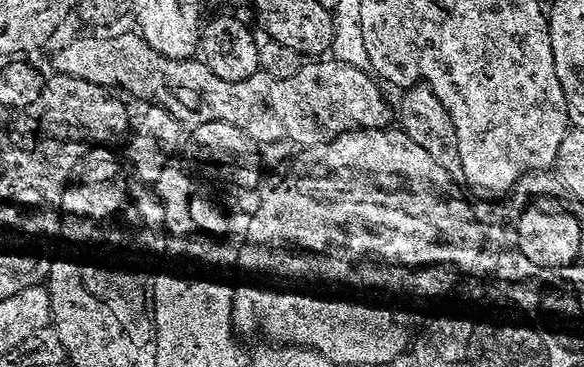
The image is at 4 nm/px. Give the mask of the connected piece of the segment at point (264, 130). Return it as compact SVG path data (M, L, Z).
M137 31L122 32L119 36L90 35L94 36L78 36L75 40L68 41L63 48L55 50L53 68L55 73L68 74L84 82L100 84L103 88L113 89L114 84L119 84L124 91L139 96L143 102L162 107L183 126L195 126L213 120L228 122L229 125L240 127L259 145L264 142L291 139L300 146L309 146L328 142L352 130L389 128L392 124L392 104L391 101L390 104L386 101L386 96L382 93L383 85L367 69L348 66L348 62L340 62L333 58L318 58L313 62L303 63L302 69L292 74L292 78L272 78L272 74L257 72L240 82L224 82L224 78L212 74L212 70L208 70L208 66L203 64L201 59L173 60L152 50Z

